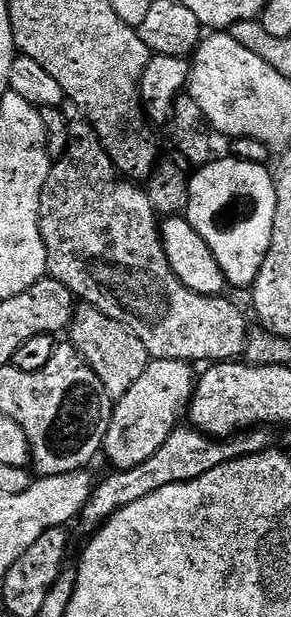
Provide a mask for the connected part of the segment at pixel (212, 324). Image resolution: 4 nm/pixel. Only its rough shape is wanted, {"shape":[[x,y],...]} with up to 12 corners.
{"shape":[[73,107],[47,273],[150,358],[233,363],[250,322],[183,287],[148,192]]}

